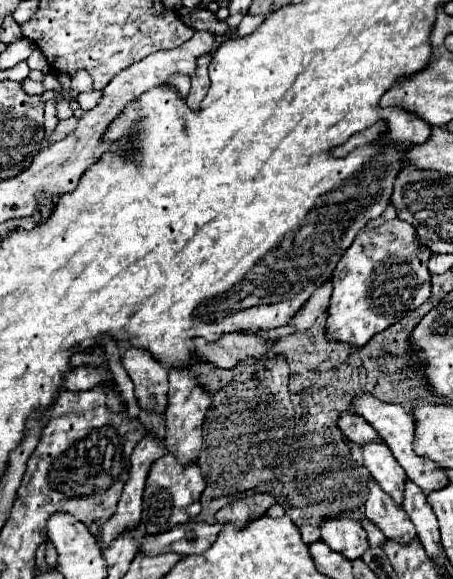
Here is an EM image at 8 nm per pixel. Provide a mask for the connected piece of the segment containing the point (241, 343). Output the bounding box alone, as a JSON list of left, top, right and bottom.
[193,334,271,368]

